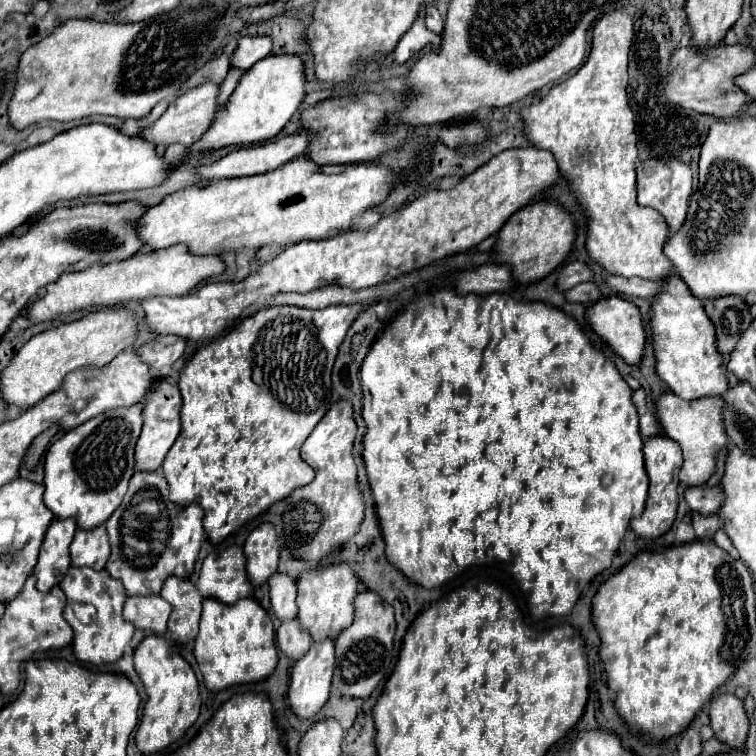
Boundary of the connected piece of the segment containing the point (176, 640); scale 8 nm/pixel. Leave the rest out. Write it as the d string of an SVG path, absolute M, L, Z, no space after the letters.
M175 576L167 578L161 590L161 596L173 608L169 618L169 628L167 628L171 632L169 642L173 646L187 644L199 632L199 616L201 616L203 598L199 596L191 580L181 580Z

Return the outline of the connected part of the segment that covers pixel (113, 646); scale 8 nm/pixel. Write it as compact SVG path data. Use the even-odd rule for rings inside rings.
M69 568L67 576L63 578L63 582L59 586L67 596L67 606L65 606L63 614L75 632L75 636L73 636L75 656L81 662L91 662L95 666L117 662L123 656L123 650L131 642L133 632L135 632L135 628L131 628L131 624L123 622L123 618L121 618L123 602L127 598L127 596L123 596L123 586L119 586L119 582L115 582L105 570L97 572L97 570L87 570L87 568ZM75 602L87 602L87 604L95 606L97 614L89 624L81 624L75 618L75 614L73 614Z

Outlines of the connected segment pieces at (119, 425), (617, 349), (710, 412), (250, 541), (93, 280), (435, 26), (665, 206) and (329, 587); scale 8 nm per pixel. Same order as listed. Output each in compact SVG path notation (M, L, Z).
M135 404L131 408L115 408L107 410L85 424L67 430L63 436L59 436L45 454L45 502L49 510L57 518L75 518L77 528L91 530L101 524L105 524L111 514L119 508L129 480L135 474L135 462L133 462L133 448L137 444L137 438L141 434L143 426L143 404Z
M605 296L587 308L585 318L591 324L591 328L595 330L595 334L601 340L605 340L611 346L611 350L615 354L619 354L619 358L623 358L623 362L639 364L639 360L643 356L643 348L645 348L645 330L643 330L643 320L641 320L639 308L633 302L619 298L619 296Z
M663 392L663 396L659 396L659 400L655 404L657 420L659 420L661 428L665 430L665 436L679 442L679 446L681 446L683 464L681 464L679 480L685 486L705 484L709 480L709 476L713 476L713 472L715 472L717 450L727 446L721 404L723 404L723 400L717 396L705 396L699 400L683 400L673 392Z
M261 524L259 528L255 528L249 534L243 552L247 558L247 578L255 588L259 588L277 572L279 542L273 526Z
M175 244L163 250L137 252L133 258L113 264L93 264L77 272L65 272L57 282L47 286L47 294L31 304L29 320L45 322L75 310L87 310L93 306L119 306L131 300L145 300L153 296L183 296L199 282L225 272L221 256L195 256L187 246Z
M427 6L425 8L425 12L427 12L427 18L425 18L425 24L427 24L427 28L431 30L431 32L435 32L435 34L443 34L443 30L445 30L445 20L441 18L441 14L437 12L437 8L435 6Z
M645 160L637 166L637 200L641 206L655 208L667 222L669 232L675 234L687 216L691 198L691 170L687 164L671 162L671 160Z
M349 564L313 568L307 570L297 580L297 606L299 606L299 624L311 634L313 642L323 642L327 638L335 640L345 628L353 622L353 598L359 592L361 580L355 576Z

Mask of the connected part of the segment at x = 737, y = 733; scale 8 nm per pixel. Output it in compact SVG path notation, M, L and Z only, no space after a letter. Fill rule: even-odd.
M723 692L717 698L713 698L709 716L717 740L735 750L745 750L745 740L749 734L749 718L745 714L743 702L735 694Z

